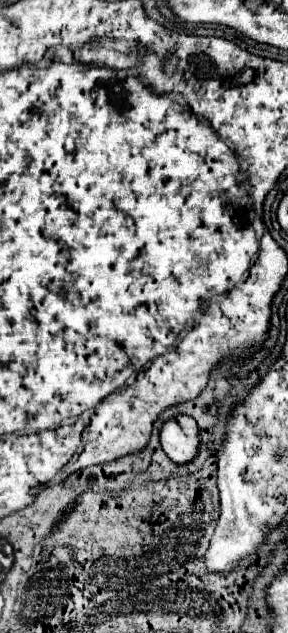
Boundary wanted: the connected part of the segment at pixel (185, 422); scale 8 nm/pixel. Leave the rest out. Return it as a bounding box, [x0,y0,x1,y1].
[159,414,199,464]

